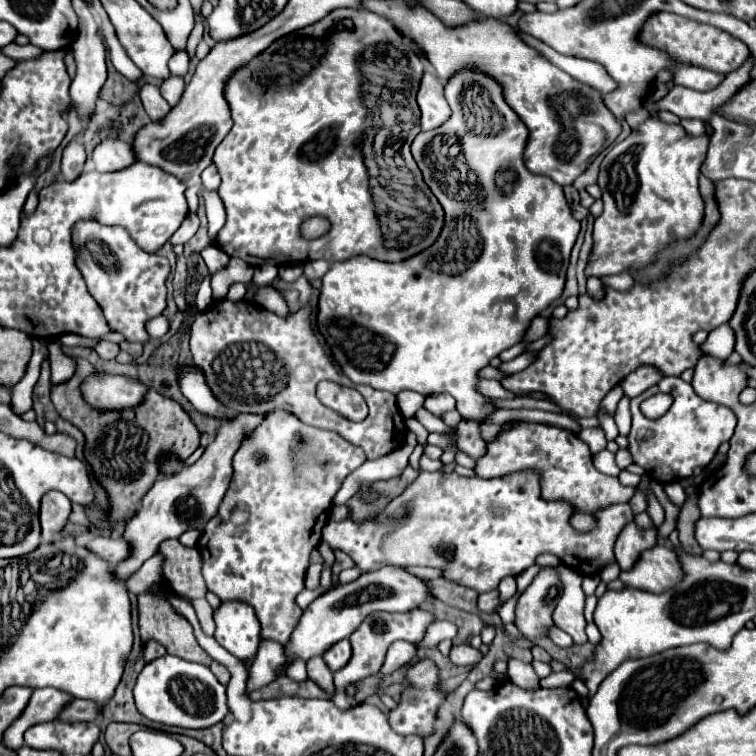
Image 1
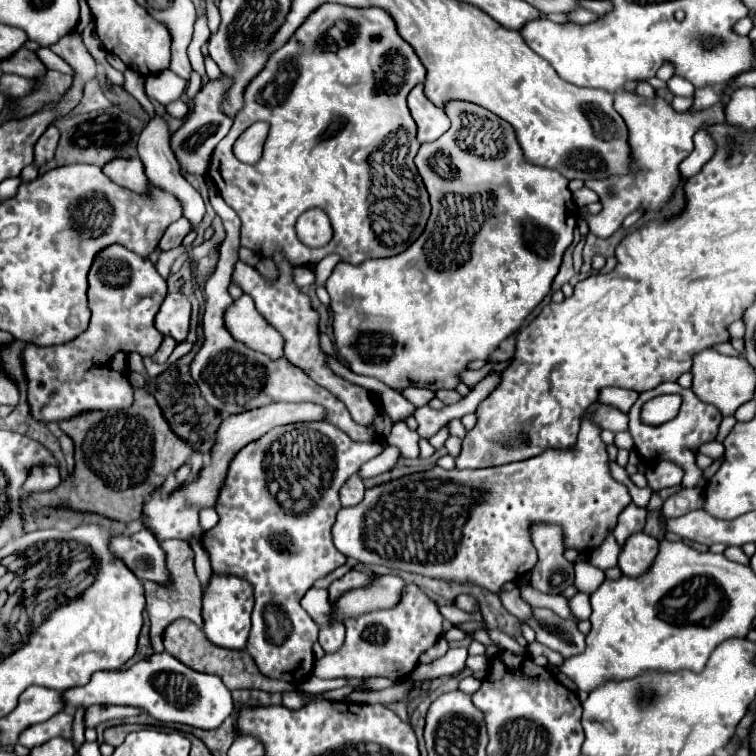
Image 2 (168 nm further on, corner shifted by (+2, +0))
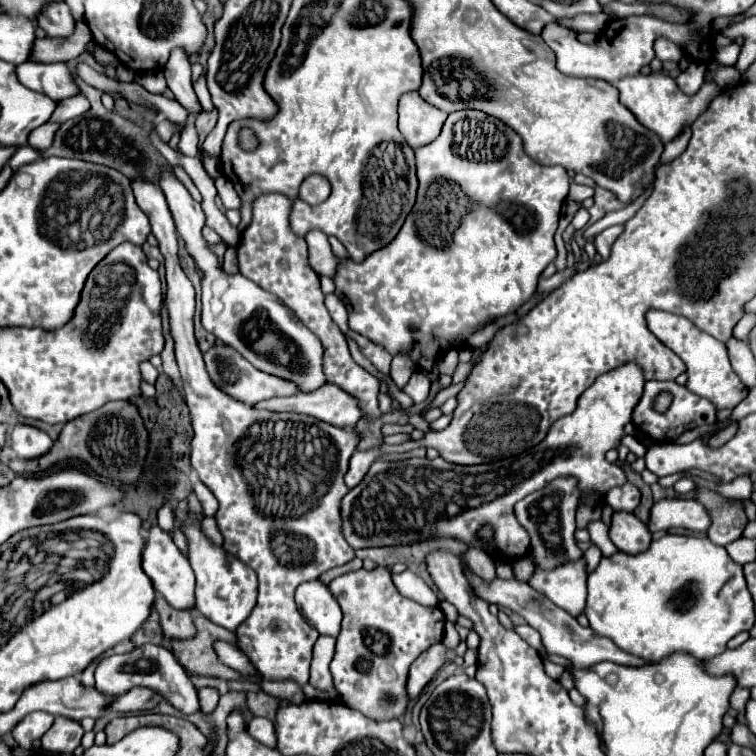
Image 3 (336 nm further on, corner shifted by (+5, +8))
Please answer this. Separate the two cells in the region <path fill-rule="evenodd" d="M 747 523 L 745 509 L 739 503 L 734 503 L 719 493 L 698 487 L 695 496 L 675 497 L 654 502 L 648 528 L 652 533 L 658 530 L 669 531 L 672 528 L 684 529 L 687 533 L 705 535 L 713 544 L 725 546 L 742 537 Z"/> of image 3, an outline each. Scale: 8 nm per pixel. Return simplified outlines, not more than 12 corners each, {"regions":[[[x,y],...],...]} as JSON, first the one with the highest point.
{"regions":[[[698,487],[709,510],[705,536],[718,546],[742,537],[748,519],[739,503]],[[695,496],[654,502],[652,533],[705,535],[709,510]]]}

